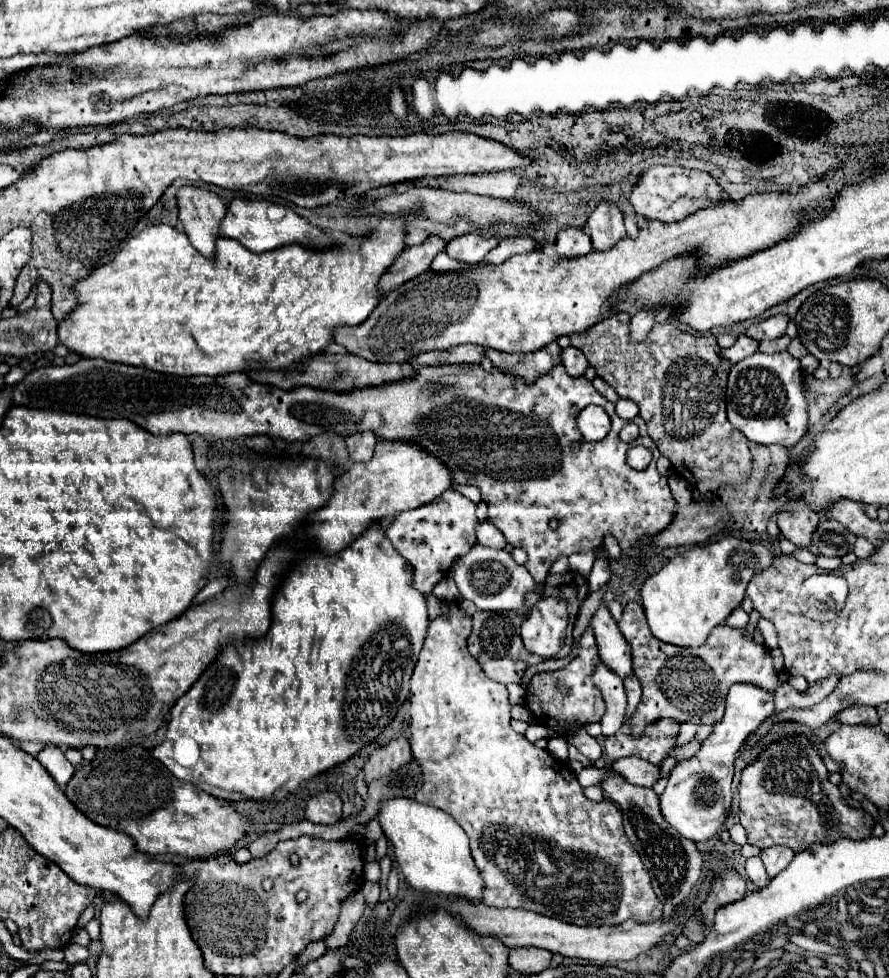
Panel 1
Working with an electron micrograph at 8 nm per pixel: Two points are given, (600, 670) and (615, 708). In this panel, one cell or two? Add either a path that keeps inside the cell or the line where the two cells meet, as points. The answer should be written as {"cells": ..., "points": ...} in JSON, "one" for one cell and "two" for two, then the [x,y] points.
{"cells":"one","points":[[606,690]]}

